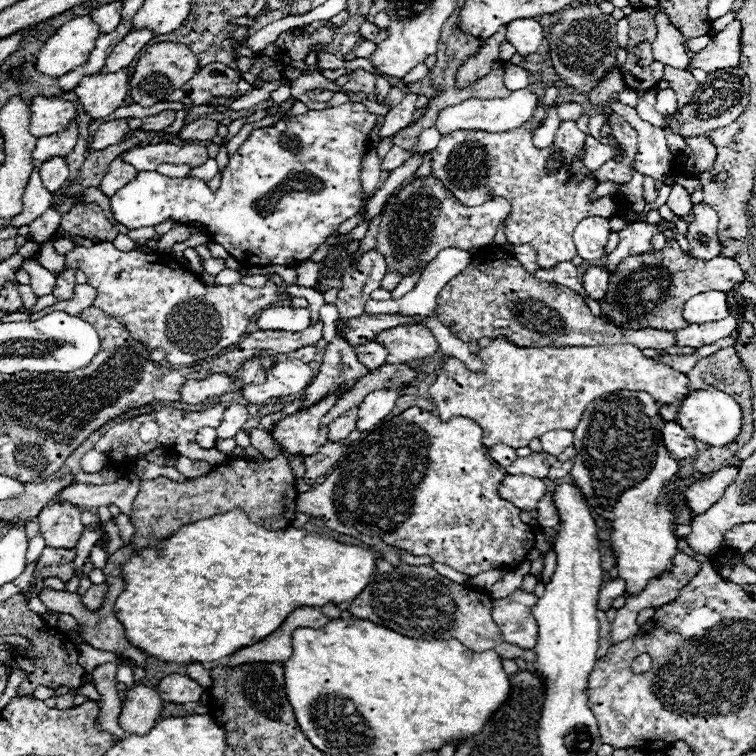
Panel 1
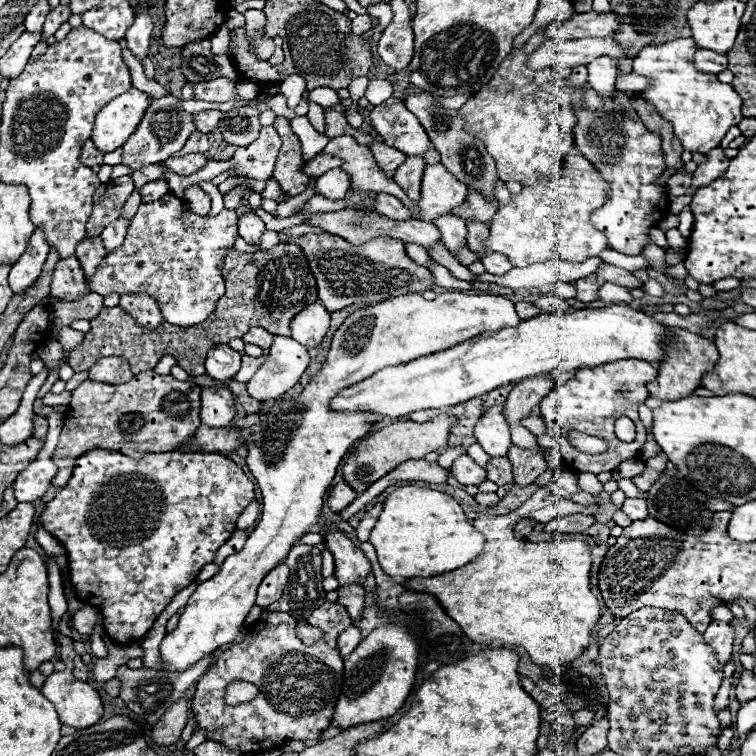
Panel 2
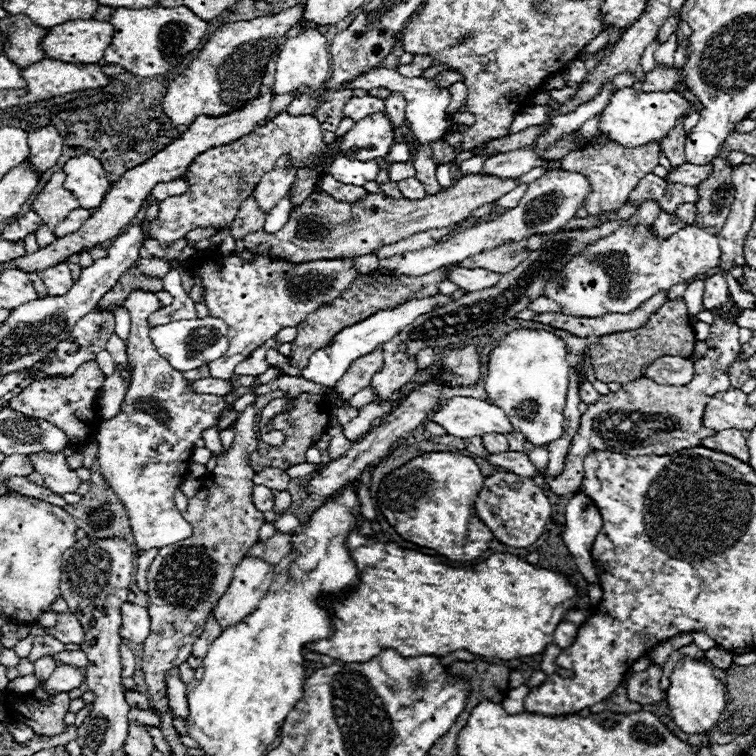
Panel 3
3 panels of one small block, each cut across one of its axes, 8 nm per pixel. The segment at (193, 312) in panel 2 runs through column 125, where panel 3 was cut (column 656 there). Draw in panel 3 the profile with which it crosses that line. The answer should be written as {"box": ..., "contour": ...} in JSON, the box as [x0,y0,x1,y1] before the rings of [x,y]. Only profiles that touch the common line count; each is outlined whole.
{"box":[544,226,720,318],"contour":[[[622,226],[612,236],[574,256],[548,284],[544,296],[562,304],[562,314],[594,318],[608,312],[626,314],[660,290],[706,274],[720,262],[718,238],[698,226],[684,226],[666,240],[652,238],[648,228]]]}

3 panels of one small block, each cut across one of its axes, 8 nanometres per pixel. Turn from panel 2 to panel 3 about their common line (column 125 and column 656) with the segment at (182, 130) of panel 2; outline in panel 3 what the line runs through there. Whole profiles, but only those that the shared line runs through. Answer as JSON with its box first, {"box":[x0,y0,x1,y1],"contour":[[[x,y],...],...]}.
{"box":[562,142,660,216],"contour":[[[652,142],[640,148],[622,148],[620,144],[606,146],[588,146],[584,150],[574,150],[562,158],[562,170],[582,172],[592,182],[592,194],[586,198],[586,212],[590,216],[600,216],[616,212],[624,202],[628,202],[630,192],[638,182],[658,166],[660,144]]]}

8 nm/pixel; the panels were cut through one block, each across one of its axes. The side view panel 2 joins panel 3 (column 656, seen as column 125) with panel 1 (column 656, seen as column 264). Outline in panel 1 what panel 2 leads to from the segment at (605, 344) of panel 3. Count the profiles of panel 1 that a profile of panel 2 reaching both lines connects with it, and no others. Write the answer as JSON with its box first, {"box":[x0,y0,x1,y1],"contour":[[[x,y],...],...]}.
{"box":[600,240,744,330],"contour":[[[676,240],[666,242],[662,250],[650,250],[642,256],[628,256],[614,272],[610,272],[606,298],[600,300],[602,314],[620,328],[656,328],[656,330],[678,330],[688,326],[682,320],[682,308],[690,296],[706,290],[730,290],[744,280],[744,272],[730,258],[696,260],[682,252]]]}

